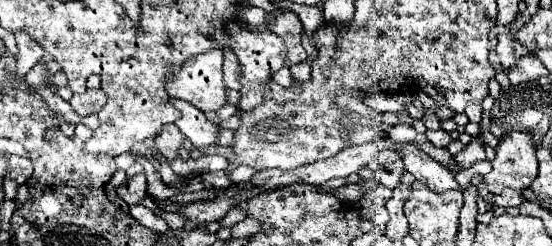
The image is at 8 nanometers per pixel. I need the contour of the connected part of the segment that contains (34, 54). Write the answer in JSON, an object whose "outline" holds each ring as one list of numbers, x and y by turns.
{"outline":[[24,31,16,33,16,41,18,41,16,75,18,75,18,77,24,77,24,75,38,63,38,59,44,55,44,51,42,51,40,45,34,43]]}

